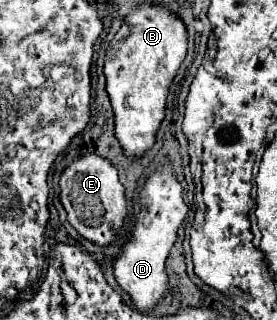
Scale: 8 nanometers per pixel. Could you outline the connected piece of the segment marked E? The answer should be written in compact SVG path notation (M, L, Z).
M98 153L78 155L60 175L60 203L68 213L70 225L88 241L96 245L110 245L114 241L114 231L122 227L126 215L124 187L118 181L116 167Z

